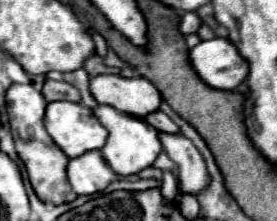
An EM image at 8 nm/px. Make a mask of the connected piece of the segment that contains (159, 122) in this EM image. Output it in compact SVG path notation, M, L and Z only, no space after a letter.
M156 110L156 112L150 112L146 114L146 122L152 124L156 130L162 130L162 132L178 132L178 126L162 112L162 110Z

